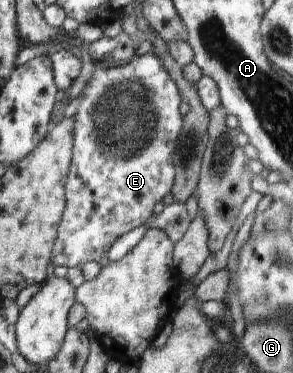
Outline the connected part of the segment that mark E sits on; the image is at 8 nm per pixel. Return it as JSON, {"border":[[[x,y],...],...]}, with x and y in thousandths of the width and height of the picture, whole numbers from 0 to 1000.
{"border":[[[522,139],[498,145],[454,147],[447,161],[416,174],[345,174],[321,169],[311,206],[300,214],[294,233],[280,241],[276,268],[263,279],[263,300],[253,306],[253,346],[249,346],[249,408],[242,445],[225,477],[222,531],[225,550],[198,601],[198,625],[177,665],[174,697],[188,713],[283,713],[294,702],[341,702],[352,678],[369,673],[399,638],[420,627],[454,617],[491,601],[491,595],[522,574],[522,555],[532,542],[580,515],[580,504],[594,480],[594,445],[587,418],[594,413],[594,391],[608,373],[608,359],[625,327],[625,300],[631,290],[631,268],[621,263],[604,228],[587,217],[570,185],[556,177],[546,155]]]}

